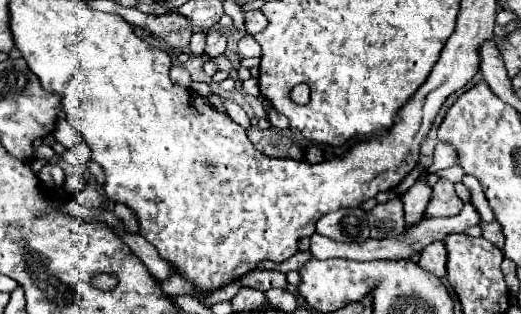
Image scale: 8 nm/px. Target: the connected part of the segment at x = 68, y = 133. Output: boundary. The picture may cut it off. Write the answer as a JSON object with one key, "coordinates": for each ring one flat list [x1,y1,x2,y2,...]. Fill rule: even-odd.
{"coordinates":[[61,117,61,119,57,121,57,127,55,127,53,137,55,137,59,143,63,143,67,149,73,147,73,145,79,141,77,129,75,129,73,125,69,125,69,121,67,121,65,117]]}

